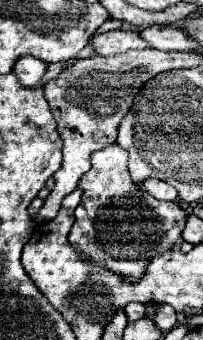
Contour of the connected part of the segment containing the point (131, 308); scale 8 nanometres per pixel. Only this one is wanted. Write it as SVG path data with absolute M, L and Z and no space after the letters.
M128 303L128 305L124 307L124 313L128 315L128 321L138 321L138 319L142 319L142 317L146 315L142 303Z

